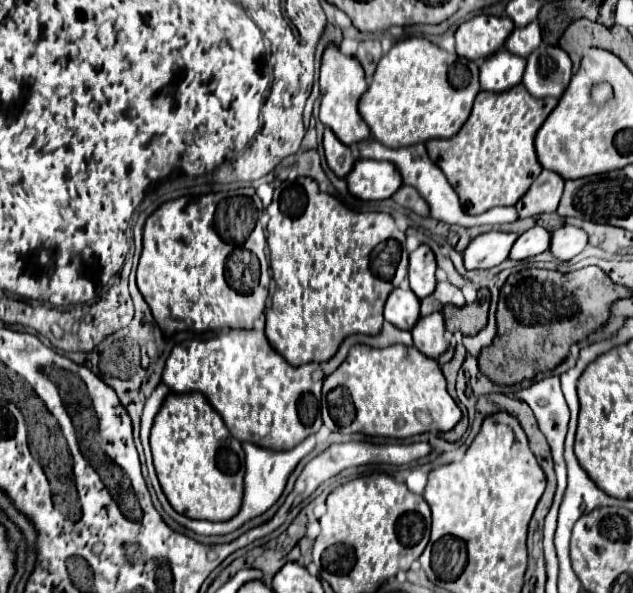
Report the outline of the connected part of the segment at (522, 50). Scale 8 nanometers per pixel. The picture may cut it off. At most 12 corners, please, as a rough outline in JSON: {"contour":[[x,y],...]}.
{"contour":[[537,22],[515,28],[505,50],[527,58],[541,44]]}

